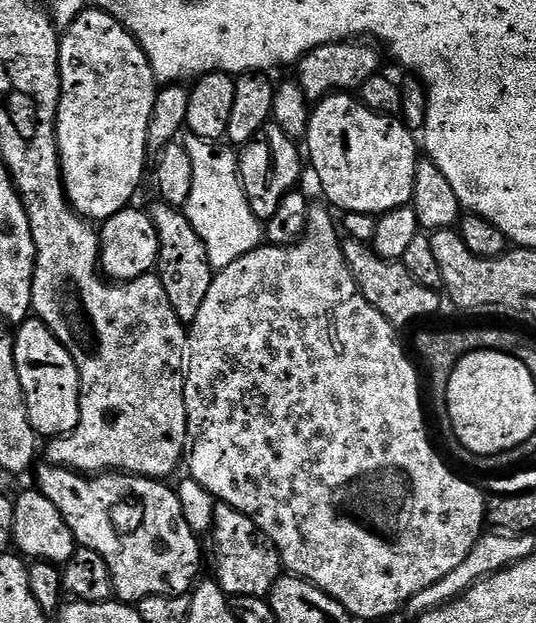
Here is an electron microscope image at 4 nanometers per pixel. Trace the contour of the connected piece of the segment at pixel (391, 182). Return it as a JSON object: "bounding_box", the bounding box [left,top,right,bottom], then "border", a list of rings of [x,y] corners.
{"bounding_box":[307,93,419,216],"border":[[[352,93],[330,94],[328,98],[312,107],[307,133],[307,162],[308,165],[309,162],[313,165],[313,170],[321,181],[322,192],[330,198],[328,201],[338,211],[341,209],[341,212],[351,214],[380,216],[388,210],[412,203],[415,172],[419,161],[419,142],[412,137],[416,138],[404,121],[371,112],[371,108],[364,106]]]}

